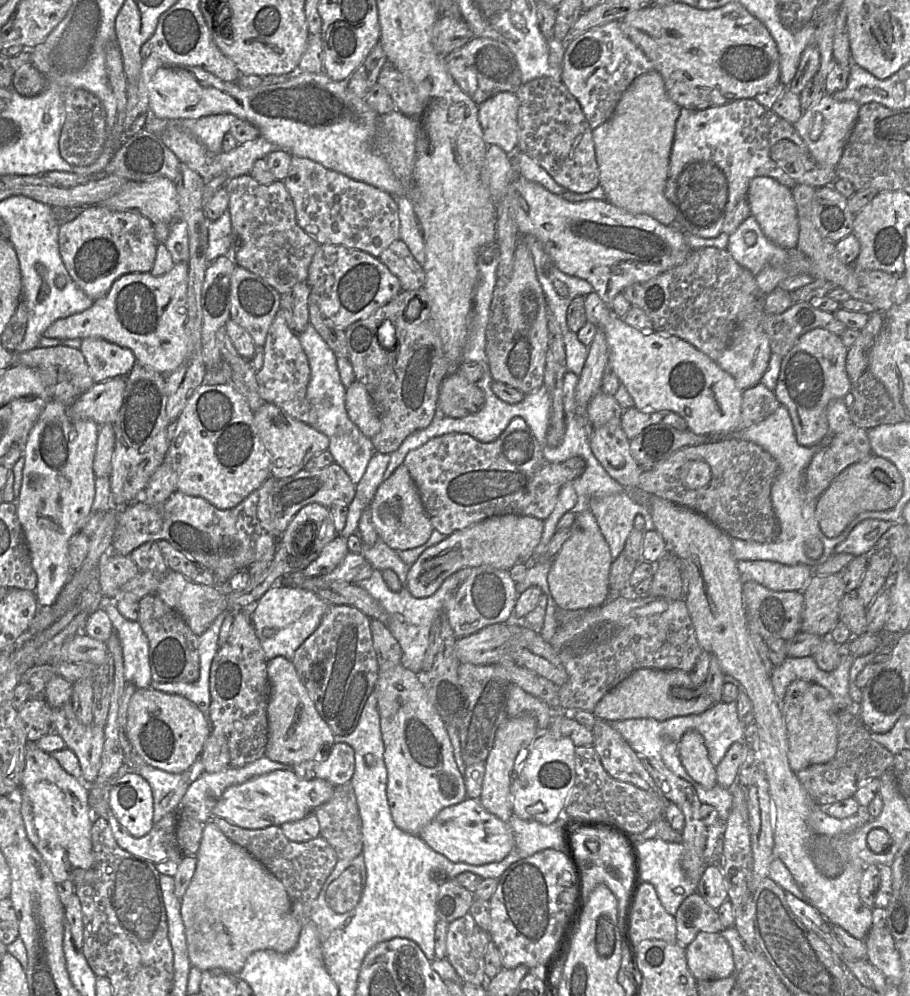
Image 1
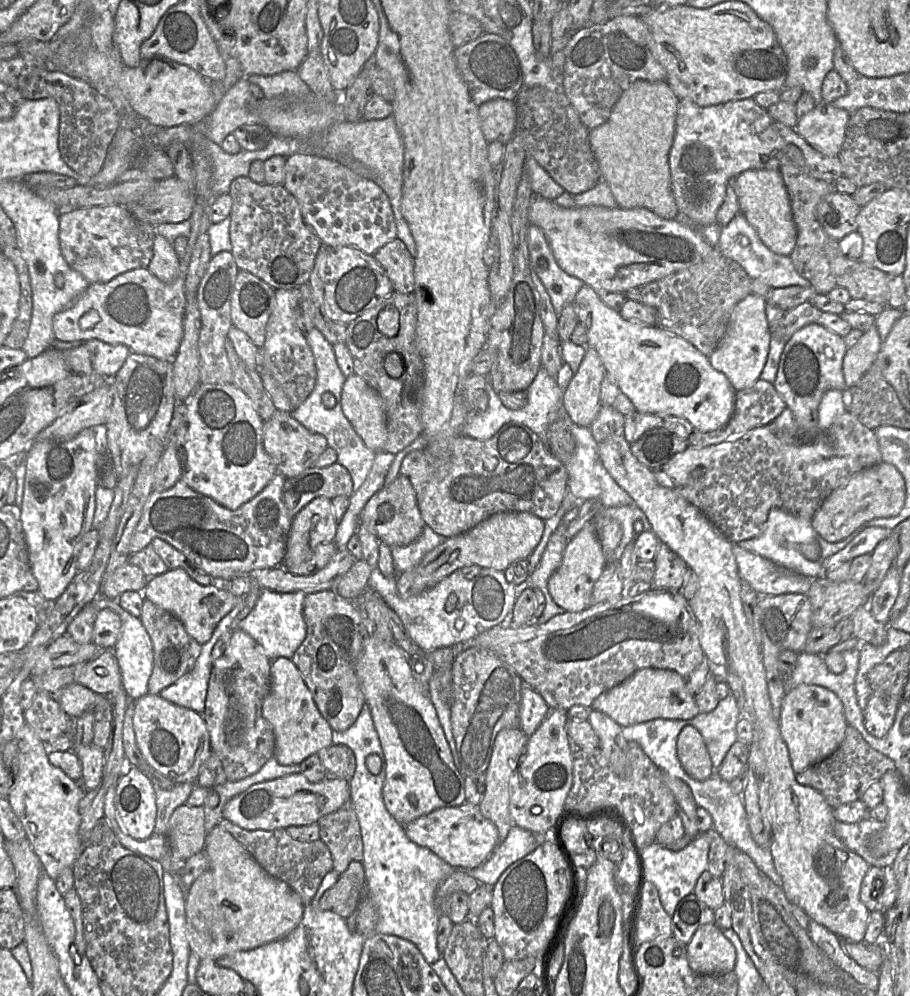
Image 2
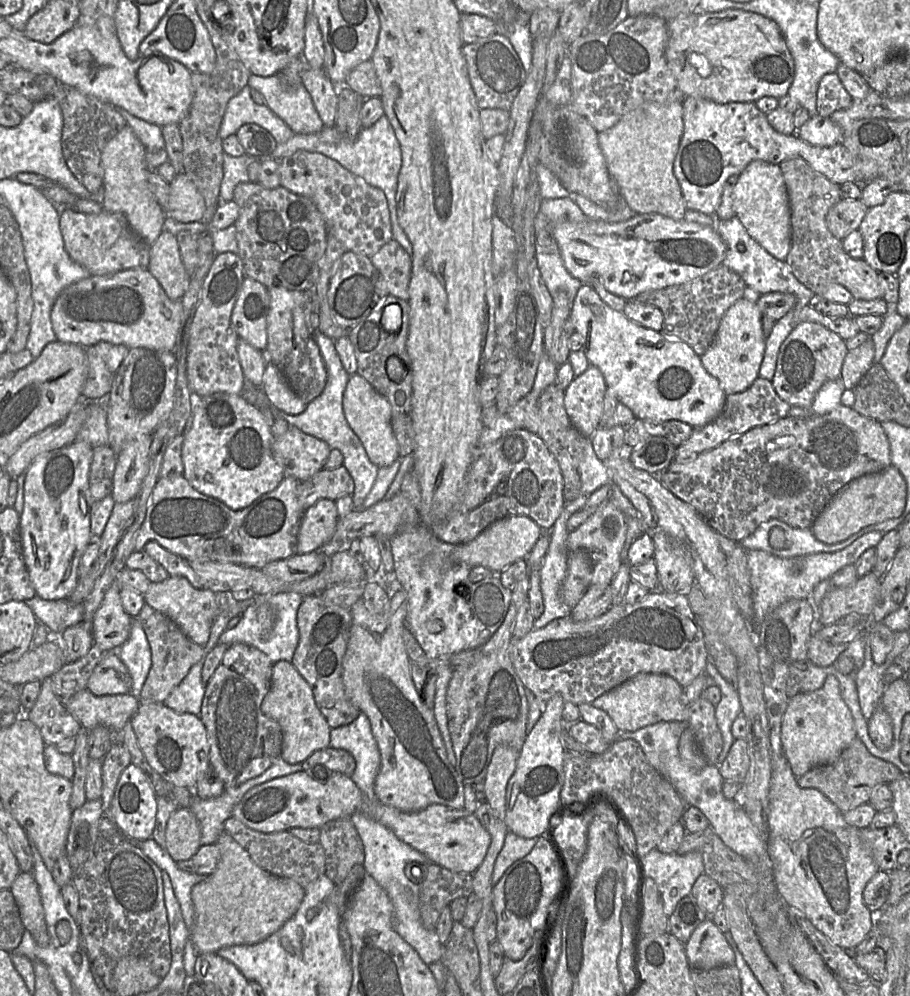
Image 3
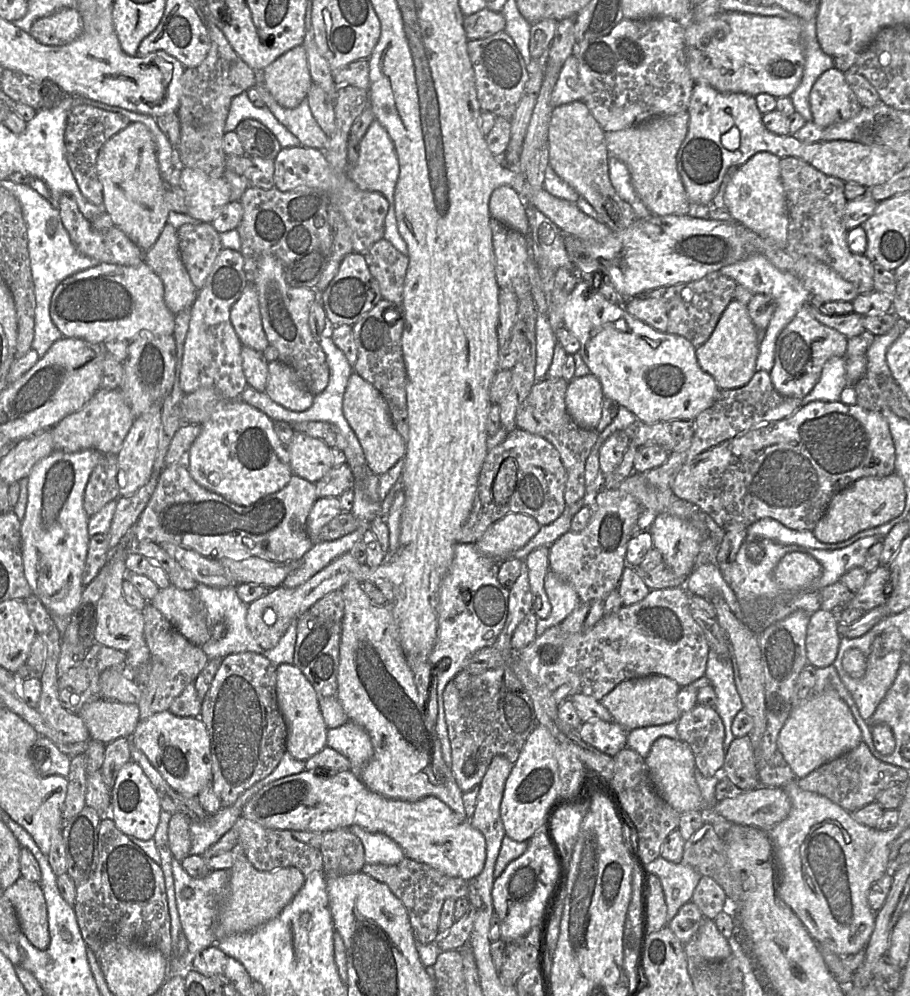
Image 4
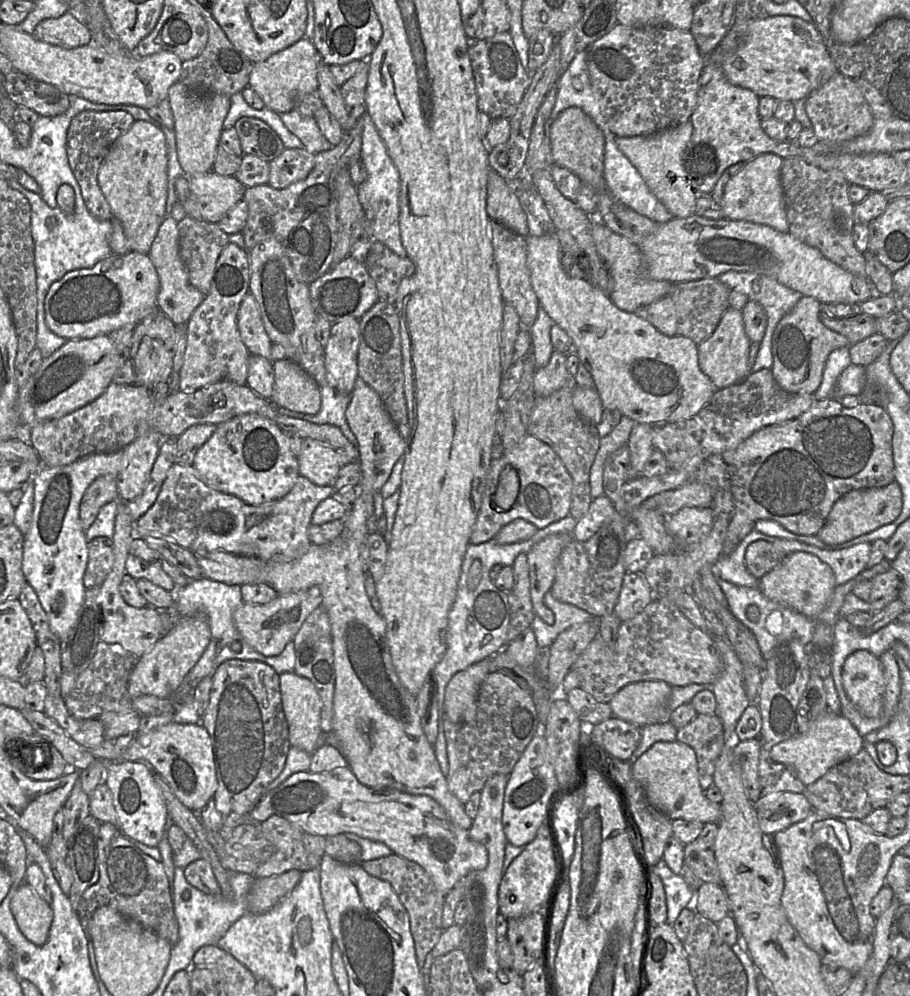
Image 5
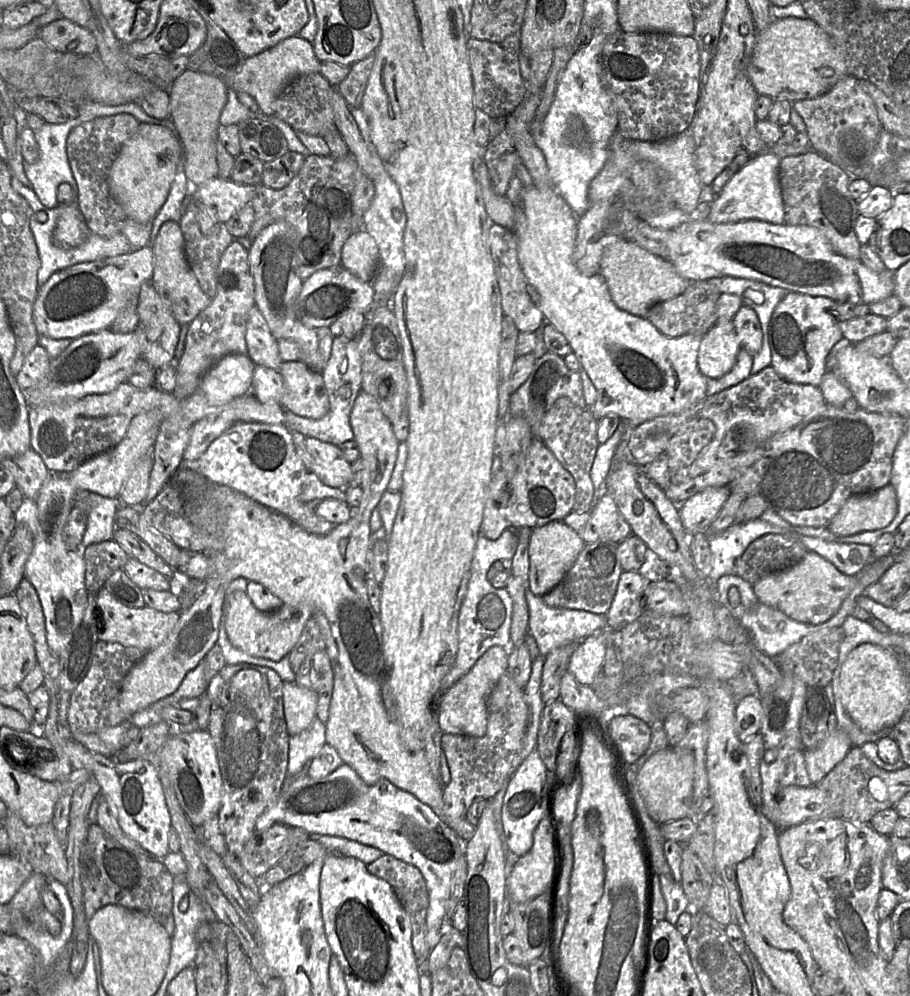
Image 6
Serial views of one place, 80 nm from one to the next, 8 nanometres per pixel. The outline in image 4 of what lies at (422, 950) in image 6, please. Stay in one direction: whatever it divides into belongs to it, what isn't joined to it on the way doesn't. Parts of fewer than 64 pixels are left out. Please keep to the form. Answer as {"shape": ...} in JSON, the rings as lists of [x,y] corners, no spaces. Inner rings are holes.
{"shape":[[[409,858],[395,865],[365,863],[362,872],[386,884],[402,902],[408,913],[414,938],[423,945],[432,943],[439,933],[440,913],[444,901],[468,896],[468,880],[448,876],[427,864]]]}

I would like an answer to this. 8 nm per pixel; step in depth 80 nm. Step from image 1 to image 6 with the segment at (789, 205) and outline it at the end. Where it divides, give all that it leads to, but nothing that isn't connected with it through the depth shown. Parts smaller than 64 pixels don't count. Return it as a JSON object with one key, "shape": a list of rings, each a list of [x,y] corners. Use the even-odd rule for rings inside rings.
{"shape":[[[771,152],[754,157],[723,187],[710,205],[707,221],[714,224],[759,220],[772,224],[784,224],[784,205],[779,182],[780,160]]]}

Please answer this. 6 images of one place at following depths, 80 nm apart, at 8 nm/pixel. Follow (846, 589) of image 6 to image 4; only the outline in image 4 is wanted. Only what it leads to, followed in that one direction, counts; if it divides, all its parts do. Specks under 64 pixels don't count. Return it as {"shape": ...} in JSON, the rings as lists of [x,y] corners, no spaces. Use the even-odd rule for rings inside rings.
{"shape":[[[793,551],[781,558],[774,570],[774,580],[778,587],[795,591],[808,587],[820,577],[820,563],[806,552]]]}

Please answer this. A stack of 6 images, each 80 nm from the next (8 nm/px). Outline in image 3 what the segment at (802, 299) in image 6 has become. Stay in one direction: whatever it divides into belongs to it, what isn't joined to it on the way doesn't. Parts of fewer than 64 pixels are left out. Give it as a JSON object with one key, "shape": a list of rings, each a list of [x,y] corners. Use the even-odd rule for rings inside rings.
{"shape":[[[811,321],[795,324],[780,346],[772,384],[777,394],[791,406],[811,408],[814,397],[821,386],[840,378],[844,358],[848,352],[846,341],[834,331]]]}

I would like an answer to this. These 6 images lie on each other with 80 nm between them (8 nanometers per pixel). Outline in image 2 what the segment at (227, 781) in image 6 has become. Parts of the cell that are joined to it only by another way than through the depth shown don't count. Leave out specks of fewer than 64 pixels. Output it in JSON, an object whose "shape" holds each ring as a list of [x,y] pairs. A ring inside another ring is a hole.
{"shape":[[[236,629],[223,654],[212,664],[202,716],[210,735],[211,750],[220,758],[227,781],[255,774],[274,756],[274,731],[262,714],[262,704],[271,687],[271,662],[259,643]]]}

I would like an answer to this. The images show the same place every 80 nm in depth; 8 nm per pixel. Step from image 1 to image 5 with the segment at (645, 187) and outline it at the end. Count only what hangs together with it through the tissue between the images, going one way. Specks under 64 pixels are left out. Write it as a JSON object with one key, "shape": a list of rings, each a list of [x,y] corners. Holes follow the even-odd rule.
{"shape":[[[687,122],[649,136],[616,137],[618,149],[637,169],[653,195],[673,218],[688,218],[695,214],[697,193],[692,188],[682,163],[682,155],[691,139],[693,125]]]}

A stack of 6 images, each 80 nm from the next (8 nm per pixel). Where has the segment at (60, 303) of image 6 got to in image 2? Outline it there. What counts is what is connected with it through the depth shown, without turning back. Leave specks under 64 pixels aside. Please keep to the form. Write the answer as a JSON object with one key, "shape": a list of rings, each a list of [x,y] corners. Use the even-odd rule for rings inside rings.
{"shape":[[[189,253],[180,260],[180,274],[172,283],[163,283],[148,269],[135,269],[120,274],[106,283],[89,284],[86,291],[67,309],[53,317],[55,339],[62,342],[100,340],[108,344],[126,345],[131,352],[173,361],[183,339],[186,308],[185,279],[191,260]]]}

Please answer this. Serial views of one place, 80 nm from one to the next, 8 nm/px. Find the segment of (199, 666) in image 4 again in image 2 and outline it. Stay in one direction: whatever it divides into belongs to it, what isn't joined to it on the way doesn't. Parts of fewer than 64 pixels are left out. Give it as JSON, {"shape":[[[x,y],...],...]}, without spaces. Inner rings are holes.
{"shape":[[[144,599],[139,617],[153,646],[153,670],[148,693],[158,695],[163,689],[189,673],[201,653],[201,645],[186,631],[183,623],[172,613]]]}

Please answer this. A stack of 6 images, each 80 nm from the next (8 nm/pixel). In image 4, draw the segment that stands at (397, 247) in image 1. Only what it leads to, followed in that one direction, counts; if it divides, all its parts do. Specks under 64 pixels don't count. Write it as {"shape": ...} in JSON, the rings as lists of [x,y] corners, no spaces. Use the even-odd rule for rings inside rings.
{"shape":[[[387,240],[376,242],[364,255],[371,275],[378,282],[382,299],[401,305],[409,258]]]}

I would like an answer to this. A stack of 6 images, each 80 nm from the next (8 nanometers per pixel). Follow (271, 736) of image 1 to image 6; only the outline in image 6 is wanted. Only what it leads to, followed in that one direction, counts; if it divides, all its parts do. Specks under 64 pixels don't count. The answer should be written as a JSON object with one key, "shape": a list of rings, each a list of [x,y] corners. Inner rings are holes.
{"shape":[[[284,682],[283,704],[288,734],[307,730],[317,717],[317,694],[296,682]]]}

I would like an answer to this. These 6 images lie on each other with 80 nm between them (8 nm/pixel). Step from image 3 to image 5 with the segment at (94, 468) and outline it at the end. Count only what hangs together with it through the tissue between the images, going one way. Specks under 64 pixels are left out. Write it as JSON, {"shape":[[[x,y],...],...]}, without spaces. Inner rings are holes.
{"shape":[[[110,474],[101,475],[84,492],[80,503],[79,517],[85,532],[97,517],[102,506],[119,499],[117,477]]]}

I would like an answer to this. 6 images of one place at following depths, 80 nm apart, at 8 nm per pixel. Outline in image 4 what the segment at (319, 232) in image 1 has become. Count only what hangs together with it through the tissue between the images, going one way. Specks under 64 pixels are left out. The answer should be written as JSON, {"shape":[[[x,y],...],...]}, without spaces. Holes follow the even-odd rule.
{"shape":[[[307,147],[283,148],[274,160],[274,167],[274,187],[278,190],[309,187],[323,190],[328,195],[329,204],[336,206],[351,231],[354,252],[365,255],[376,242],[383,239],[388,212],[386,198],[378,192],[361,190],[347,172],[335,172],[321,150]]]}

